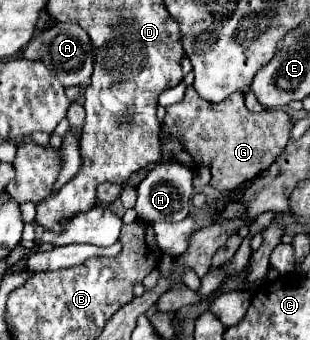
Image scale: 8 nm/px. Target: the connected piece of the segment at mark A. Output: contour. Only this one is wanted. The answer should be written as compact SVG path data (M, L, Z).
M55 23L55 25L51 25L47 31L43 31L37 37L33 37L33 41L23 51L23 57L31 59L31 61L43 61L51 69L51 73L55 73L55 77L65 87L81 85L93 73L93 47L91 47L91 39L85 33L85 29L81 29L75 23Z

